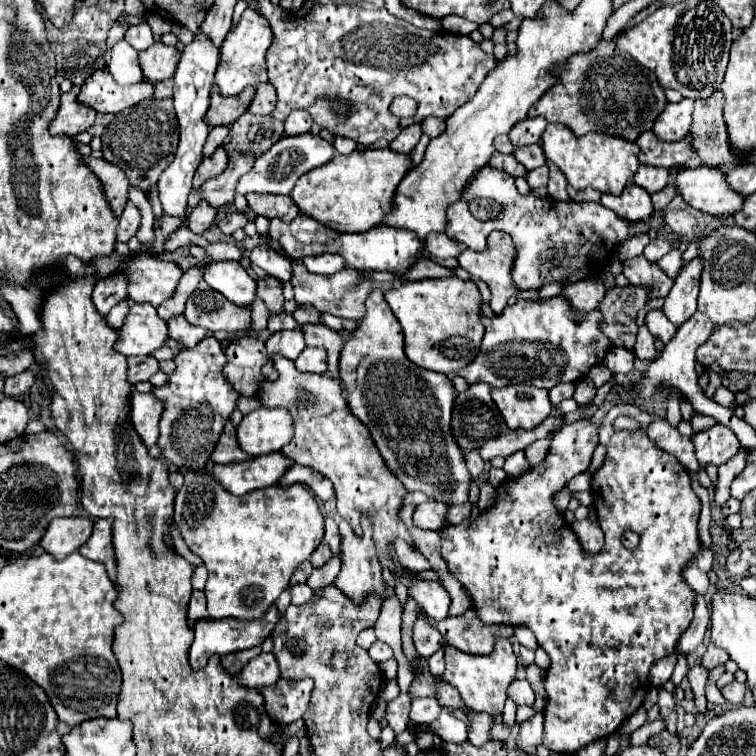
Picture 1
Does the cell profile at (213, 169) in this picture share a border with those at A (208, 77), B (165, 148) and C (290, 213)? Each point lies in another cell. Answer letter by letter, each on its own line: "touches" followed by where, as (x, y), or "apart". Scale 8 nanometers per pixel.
A: touches (194, 173)
B: apart
C: apart

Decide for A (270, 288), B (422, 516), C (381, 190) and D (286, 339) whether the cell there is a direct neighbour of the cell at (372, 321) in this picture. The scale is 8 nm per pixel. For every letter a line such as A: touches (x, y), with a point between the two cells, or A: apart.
A: apart
B: touches (438, 501)
C: apart
D: apart

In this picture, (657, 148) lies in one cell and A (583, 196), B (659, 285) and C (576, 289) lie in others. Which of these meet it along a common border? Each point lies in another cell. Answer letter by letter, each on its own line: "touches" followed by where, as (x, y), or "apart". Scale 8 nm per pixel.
A: apart
B: apart
C: apart

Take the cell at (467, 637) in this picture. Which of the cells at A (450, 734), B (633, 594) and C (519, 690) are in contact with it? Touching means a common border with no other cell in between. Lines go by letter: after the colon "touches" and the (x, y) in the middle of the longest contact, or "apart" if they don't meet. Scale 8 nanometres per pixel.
A: apart
B: touches (489, 624)
C: apart

